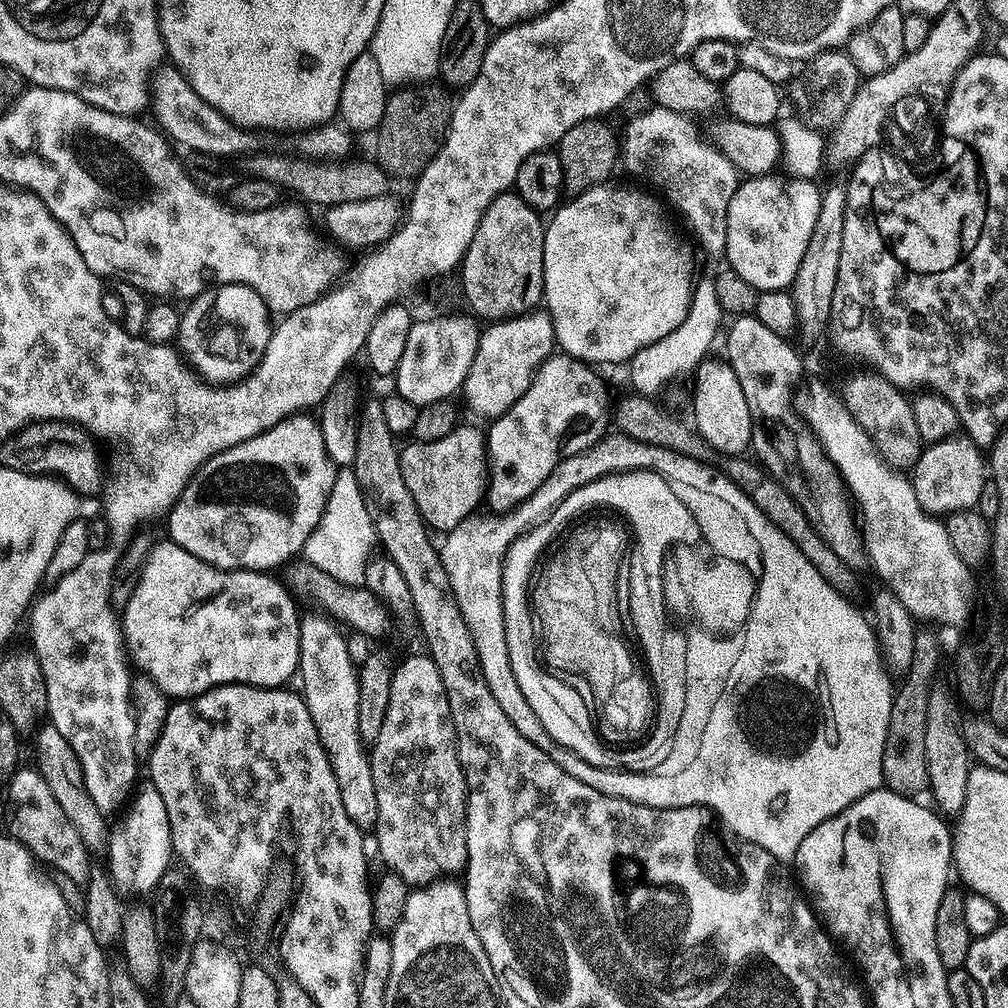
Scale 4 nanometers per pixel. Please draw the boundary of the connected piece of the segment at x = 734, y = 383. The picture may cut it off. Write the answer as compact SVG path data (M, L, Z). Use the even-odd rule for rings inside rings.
M706 358L694 371L696 385L692 388L692 416L696 419L694 428L718 454L738 456L749 451L752 442L753 418L746 394L738 383L738 374L727 359Z

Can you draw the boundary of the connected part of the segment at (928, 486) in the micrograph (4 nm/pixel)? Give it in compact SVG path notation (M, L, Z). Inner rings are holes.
M967 434L948 436L921 451L918 462L910 470L910 479L918 502L929 514L975 509L986 479L986 456Z

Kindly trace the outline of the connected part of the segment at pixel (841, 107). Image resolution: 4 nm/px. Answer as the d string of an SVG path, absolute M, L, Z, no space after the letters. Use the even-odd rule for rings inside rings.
M839 47L817 53L792 77L786 88L786 96L792 99L791 110L805 126L817 130L835 130L838 122L850 110L854 94L860 88L862 77L847 51Z

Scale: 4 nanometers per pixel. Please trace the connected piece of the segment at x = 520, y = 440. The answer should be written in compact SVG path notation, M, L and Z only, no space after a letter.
M553 354L542 362L542 366L534 374L534 378L530 382L530 390L526 390L526 394L522 394L522 398L518 398L514 402L512 409L504 412L501 416L495 417L489 423L492 425L486 428L486 443L488 445L488 491L486 493L486 504L492 507L491 511L493 513L503 514L512 511L523 500L530 498L530 494L534 494L534 490L538 490L538 486L542 486L542 482L546 482L550 478L550 474L554 470L554 466L558 466L558 462L562 462L566 456L573 456L582 450L586 450L591 444L600 443L602 437L605 435L604 427L610 424L610 400L608 404L608 388L596 377L596 372L597 369L595 367L585 364L582 360L575 360L573 356Z

